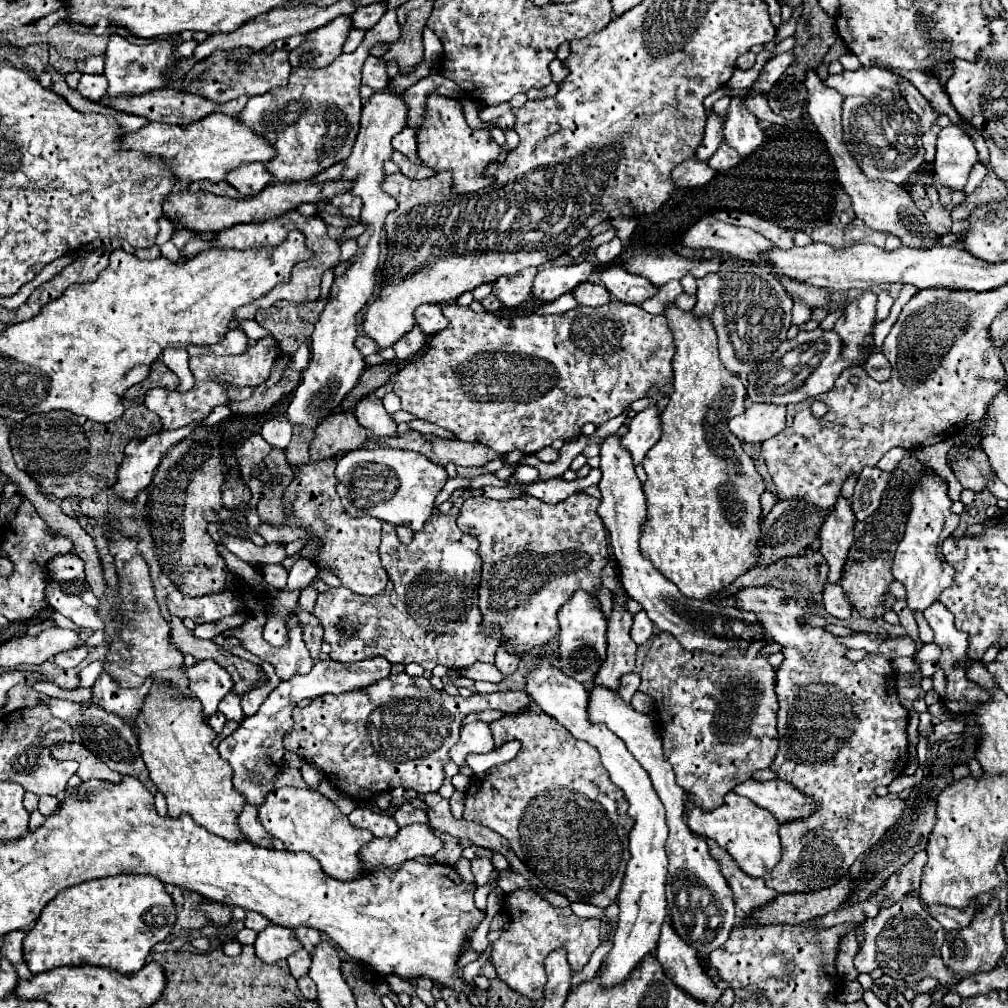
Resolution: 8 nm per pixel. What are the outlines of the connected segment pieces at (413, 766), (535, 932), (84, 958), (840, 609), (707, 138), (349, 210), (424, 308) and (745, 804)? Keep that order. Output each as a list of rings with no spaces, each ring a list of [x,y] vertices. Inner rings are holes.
[[[406,672],[390,674],[384,680],[374,682],[368,688],[344,692],[344,694],[326,694],[306,708],[296,708],[292,718],[294,726],[284,736],[284,750],[296,752],[306,762],[312,762],[320,766],[330,778],[332,784],[336,784],[342,792],[346,792],[352,798],[358,798],[362,790],[368,790],[372,794],[388,792],[398,786],[412,788],[416,792],[436,792],[444,782],[444,764],[450,760],[448,750],[458,742],[462,720],[470,712],[478,710],[500,710],[504,714],[522,714],[530,708],[530,698],[524,690],[516,692],[496,692],[496,694],[474,694],[470,698],[462,696],[450,696],[444,690],[434,690],[432,684],[420,676],[410,678]]]
[[[530,886],[504,894],[502,902],[504,902],[504,914],[508,916],[508,928],[502,932],[498,940],[492,942],[490,960],[498,972],[498,978],[506,982],[514,992],[532,1002],[542,1000],[542,990],[546,984],[544,958],[550,952],[558,948],[566,950],[572,972],[578,972],[588,964],[592,952],[600,944],[598,942],[600,920],[580,918],[570,908],[554,908]]]
[[[112,876],[84,884],[76,884],[70,890],[62,890],[42,910],[34,928],[24,938],[24,960],[32,974],[48,972],[58,966],[94,964],[118,970],[120,974],[138,972],[152,946],[162,942],[176,922],[176,908],[172,896],[164,890],[164,884],[152,876]]]
[[[826,584],[822,590],[822,602],[828,616],[846,620],[852,614],[852,606],[848,606],[848,600],[844,598],[840,584]]]
[[[716,112],[708,114],[708,124],[706,124],[706,132],[704,132],[704,140],[696,150],[696,156],[700,156],[700,160],[708,160],[720,146],[720,142],[724,140],[724,118]]]
[[[346,192],[346,194],[338,194],[332,200],[332,206],[336,206],[344,216],[352,216],[352,218],[360,218],[360,198],[356,198],[354,194]]]
[[[422,304],[416,310],[416,322],[422,326],[424,334],[436,334],[448,326],[448,318],[442,314],[440,304]]]
[[[728,792],[728,794],[726,794],[726,802],[724,802],[720,808],[716,808],[716,810],[710,810],[710,812],[706,812],[706,810],[702,810],[702,808],[692,808],[692,810],[688,810],[688,826],[690,826],[692,832],[702,834],[702,836],[714,840],[720,848],[724,848],[724,850],[738,862],[738,866],[740,866],[744,872],[748,872],[748,876],[764,878],[764,876],[780,862],[779,822],[768,810],[758,808],[752,800],[748,800],[748,798],[744,798],[744,796],[738,796],[738,794],[734,794],[734,792]]]

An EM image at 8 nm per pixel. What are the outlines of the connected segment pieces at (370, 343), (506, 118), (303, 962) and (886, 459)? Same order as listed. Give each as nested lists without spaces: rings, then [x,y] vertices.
[[[358,336],[358,340],[356,340],[356,348],[360,350],[362,356],[370,356],[370,354],[376,354],[376,352],[378,352],[376,342],[374,342],[372,338],[368,338],[368,336]]]
[[[502,102],[498,106],[488,106],[480,112],[480,120],[482,122],[490,122],[502,130],[512,128],[514,124],[514,116],[512,116],[512,106],[508,102]]]
[[[304,948],[298,950],[298,952],[294,952],[294,954],[290,954],[286,960],[288,960],[290,974],[292,974],[294,978],[302,978],[302,976],[308,974],[312,960],[310,960],[310,954],[308,954]]]
[[[892,448],[892,450],[888,450],[888,452],[882,456],[882,460],[878,462],[878,468],[880,468],[880,470],[886,470],[886,472],[896,470],[896,466],[898,466],[898,462],[904,458],[904,454],[906,454],[904,448]]]

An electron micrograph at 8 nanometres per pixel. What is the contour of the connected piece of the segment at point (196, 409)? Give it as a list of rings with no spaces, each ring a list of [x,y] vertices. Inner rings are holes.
[[[264,336],[259,339],[254,346],[249,347],[244,354],[236,356],[218,357],[211,355],[200,355],[190,357],[190,372],[194,374],[194,388],[184,392],[184,394],[176,394],[176,392],[166,392],[164,388],[152,388],[146,394],[146,408],[156,412],[160,416],[162,422],[162,430],[178,430],[184,428],[192,422],[200,422],[202,418],[206,418],[212,408],[220,406],[220,404],[230,404],[232,400],[228,398],[228,388],[232,386],[260,386],[268,380],[270,370],[274,366],[274,360],[280,354],[280,346],[274,340],[274,336]],[[218,380],[224,380],[224,384],[220,384]]]

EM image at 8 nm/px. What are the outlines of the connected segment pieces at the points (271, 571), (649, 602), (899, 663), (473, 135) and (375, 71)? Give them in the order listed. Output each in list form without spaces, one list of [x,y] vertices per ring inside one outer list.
[[[270,564],[270,566],[264,566],[262,568],[264,572],[264,582],[276,590],[284,588],[286,586],[286,578],[288,578],[288,572],[280,566],[280,564]]]
[[[616,434],[602,442],[600,460],[602,478],[598,487],[602,492],[602,502],[598,506],[598,514],[610,532],[610,544],[618,560],[622,586],[626,588],[628,596],[642,606],[658,630],[670,632],[686,650],[708,650],[712,654],[724,654],[726,650],[748,648],[752,640],[762,634],[762,626],[756,622],[756,614],[736,610],[734,606],[722,608],[720,604],[708,600],[684,598],[684,594],[680,594],[680,590],[668,578],[664,578],[648,558],[642,556],[638,542],[646,522],[646,498],[632,460],[628,460],[628,452],[620,446],[620,438]]]
[[[902,657],[892,661],[892,667],[899,674],[912,674],[920,672],[920,666],[915,662],[914,658]]]
[[[428,94],[424,122],[416,130],[418,140],[418,158],[434,170],[450,170],[454,180],[454,190],[460,194],[480,190],[492,184],[492,178],[484,178],[484,168],[498,158],[502,148],[492,140],[490,130],[474,130],[468,126],[464,118],[462,104],[454,98],[446,98],[440,94]]]
[[[368,56],[362,68],[362,84],[374,88],[374,90],[382,90],[388,84],[388,74],[386,74],[386,62],[376,58],[376,56]]]

